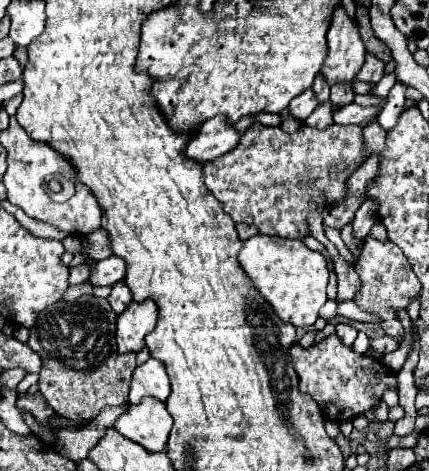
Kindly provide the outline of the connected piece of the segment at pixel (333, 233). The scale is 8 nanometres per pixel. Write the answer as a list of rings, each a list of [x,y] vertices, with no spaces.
[[[326,227],[324,231],[327,238],[336,246],[340,255],[346,260],[346,262],[354,266],[354,257],[341,239],[340,230],[336,228]]]

